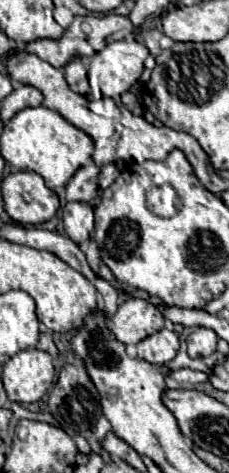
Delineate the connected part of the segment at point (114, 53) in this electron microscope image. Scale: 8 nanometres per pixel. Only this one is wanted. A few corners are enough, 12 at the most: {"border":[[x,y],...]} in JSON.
{"border":[[123,38],[95,52],[95,78],[103,96],[119,98],[141,76],[145,44]]}

